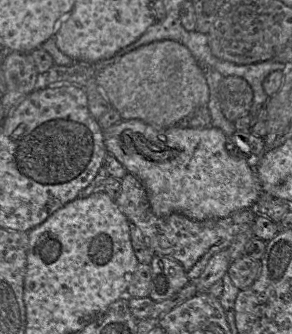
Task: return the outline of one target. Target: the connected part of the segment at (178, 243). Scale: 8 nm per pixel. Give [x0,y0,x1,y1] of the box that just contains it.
[116,173,257,281]

